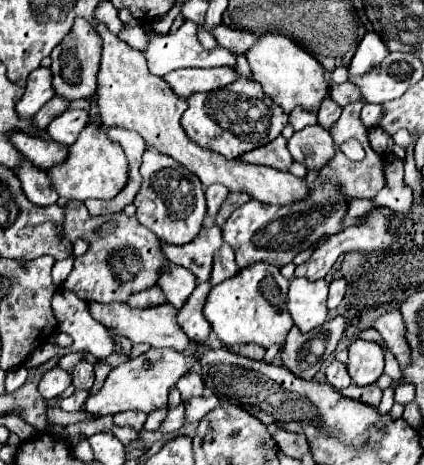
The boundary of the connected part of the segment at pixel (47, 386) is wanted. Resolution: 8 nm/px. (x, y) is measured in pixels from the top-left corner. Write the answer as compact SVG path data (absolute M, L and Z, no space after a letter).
M55 366L45 372L43 380L39 382L39 392L45 400L53 400L59 398L69 388L69 384L71 384L71 376L59 366Z

